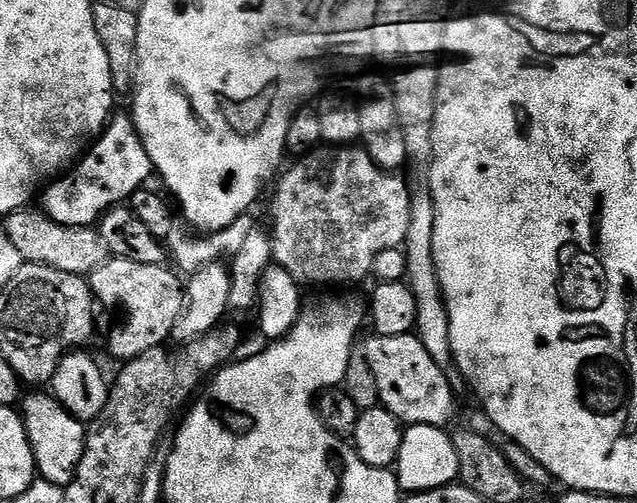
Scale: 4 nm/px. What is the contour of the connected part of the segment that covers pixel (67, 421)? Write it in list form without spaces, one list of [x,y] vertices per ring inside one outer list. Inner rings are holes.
[[[33,391],[20,402],[19,409],[23,414],[25,430],[33,444],[33,457],[37,460],[40,476],[51,484],[64,487],[72,485],[77,478],[77,468],[83,459],[85,450],[86,426],[78,417],[73,417],[62,409],[56,397],[45,391]]]

